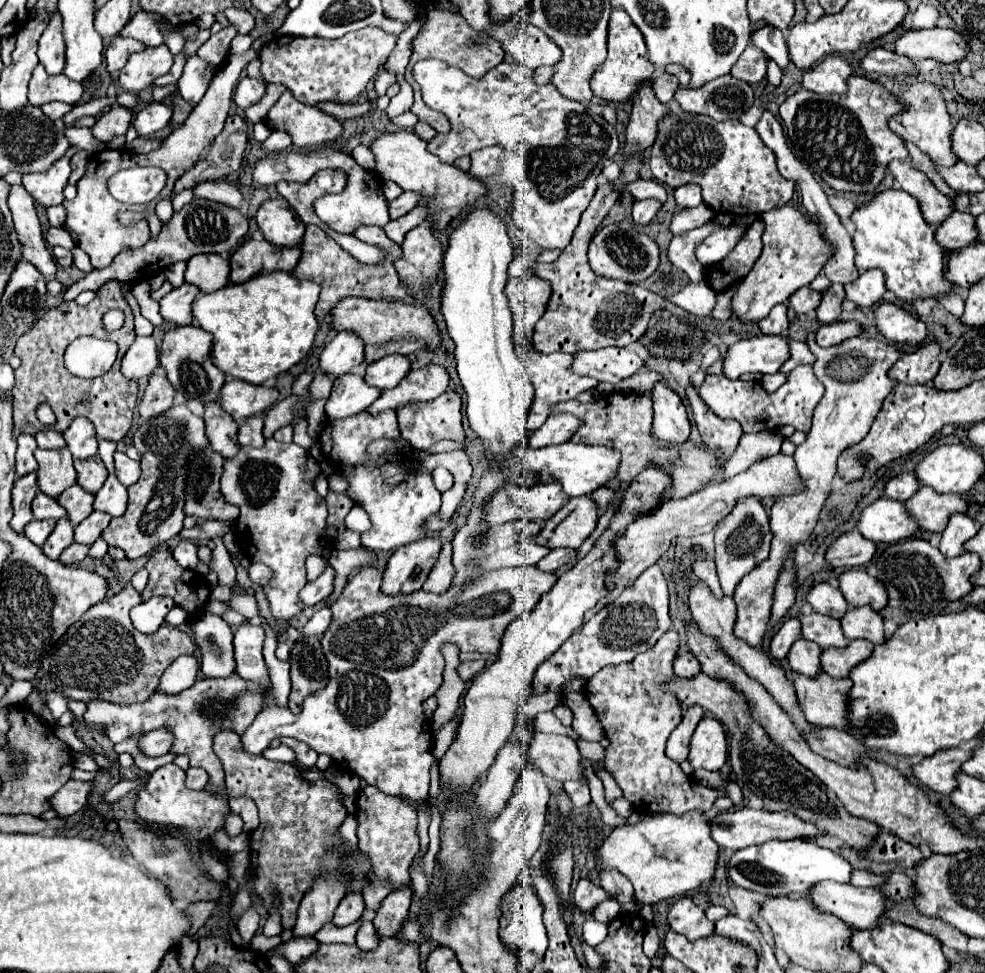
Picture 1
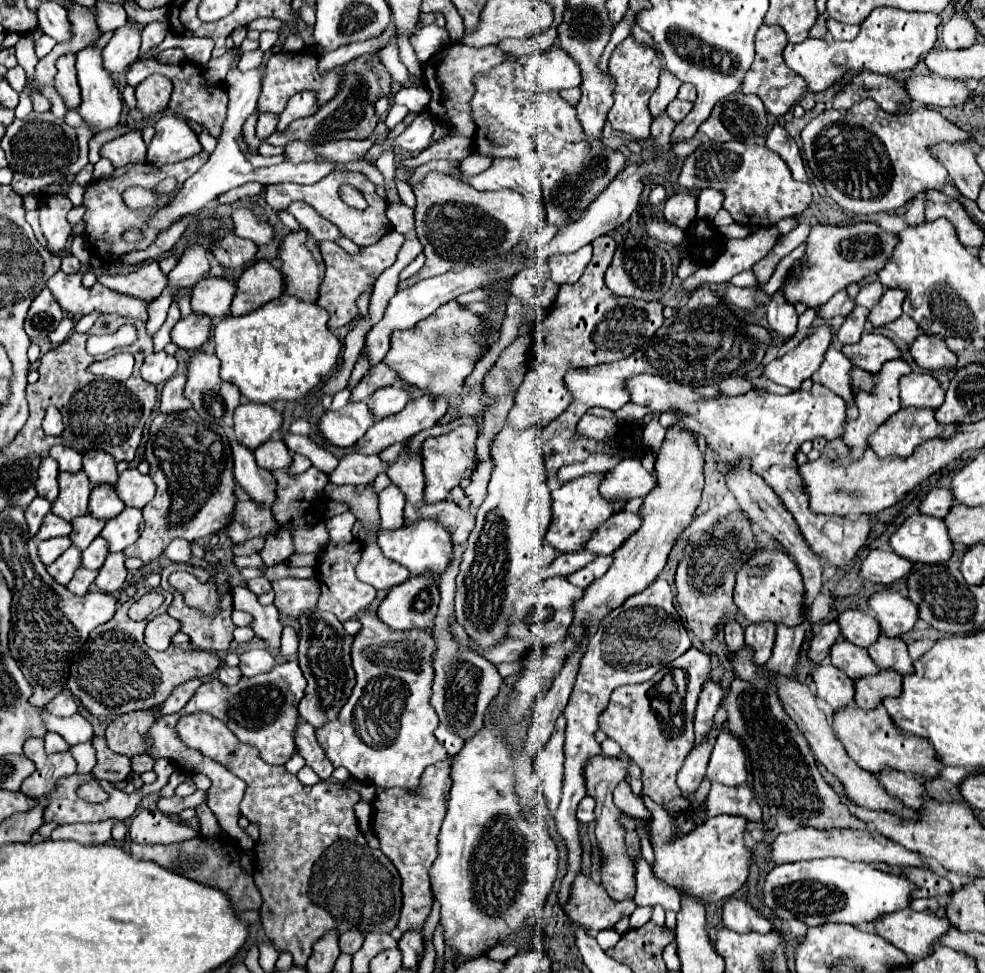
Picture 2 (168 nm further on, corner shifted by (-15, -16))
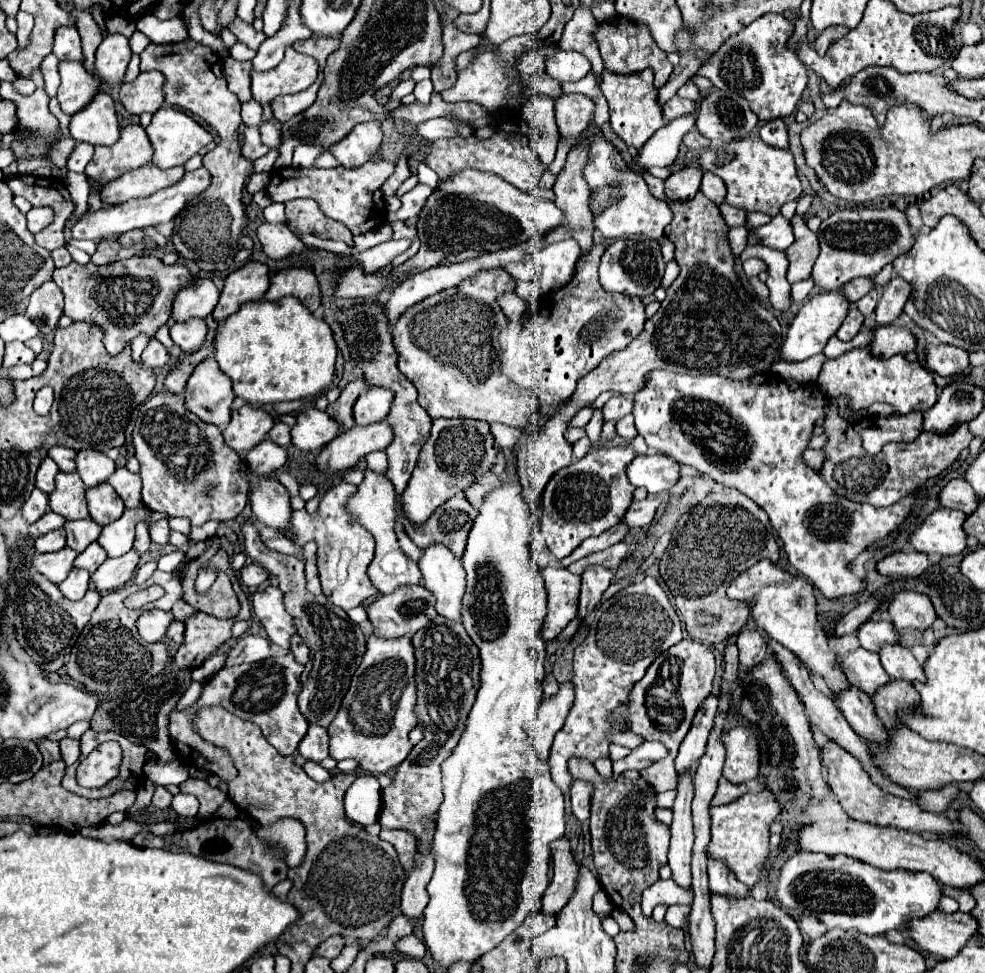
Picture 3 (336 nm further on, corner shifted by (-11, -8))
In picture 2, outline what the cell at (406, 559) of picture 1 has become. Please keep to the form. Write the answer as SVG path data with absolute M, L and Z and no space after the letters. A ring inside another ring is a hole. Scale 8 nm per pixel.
M428 576L410 578L392 588L378 606L378 618L392 630L430 628L440 602L440 590Z

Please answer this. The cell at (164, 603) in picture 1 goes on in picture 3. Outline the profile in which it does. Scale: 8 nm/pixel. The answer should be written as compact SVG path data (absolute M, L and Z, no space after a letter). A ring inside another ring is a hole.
M146 610L138 618L140 636L144 640L148 640L148 642L158 642L166 634L166 630L168 630L172 620L174 620L174 616L170 612L164 612L164 610Z

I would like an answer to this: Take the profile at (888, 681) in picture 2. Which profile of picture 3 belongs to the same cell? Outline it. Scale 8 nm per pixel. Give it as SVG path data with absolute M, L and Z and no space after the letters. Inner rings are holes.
M890 680L888 684L880 686L876 690L876 694L872 696L874 712L886 728L896 726L896 722L898 722L896 708L912 708L912 704L916 704L916 700L918 700L916 690L906 680Z

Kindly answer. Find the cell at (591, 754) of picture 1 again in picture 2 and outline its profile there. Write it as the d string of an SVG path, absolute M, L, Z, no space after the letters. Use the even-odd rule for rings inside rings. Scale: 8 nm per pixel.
M620 782L618 788L612 792L614 804L628 816L636 816L640 820L652 820L652 812L642 804L640 796L634 796L628 782Z

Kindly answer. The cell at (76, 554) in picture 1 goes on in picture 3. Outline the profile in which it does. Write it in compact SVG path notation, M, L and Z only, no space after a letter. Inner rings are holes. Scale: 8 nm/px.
M72 568L68 578L60 584L60 592L70 600L80 600L88 590L88 582L90 582L88 572L84 572L80 568Z

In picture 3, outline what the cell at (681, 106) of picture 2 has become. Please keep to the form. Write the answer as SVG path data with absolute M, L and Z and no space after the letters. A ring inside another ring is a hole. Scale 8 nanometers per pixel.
M674 96L672 100L668 100L664 104L664 108L662 108L662 112L664 112L664 116L668 120L672 120L676 116L684 116L684 114L694 112L694 110L696 110L696 104L692 100L684 100L684 98L678 98L678 96Z

